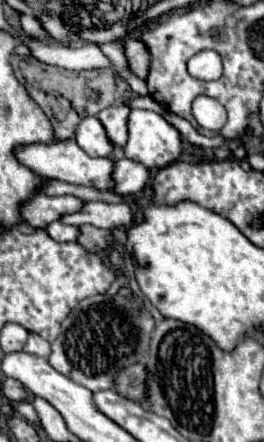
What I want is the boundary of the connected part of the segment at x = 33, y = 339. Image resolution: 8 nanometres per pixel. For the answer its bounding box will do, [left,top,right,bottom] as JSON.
[24,334,50,358]

